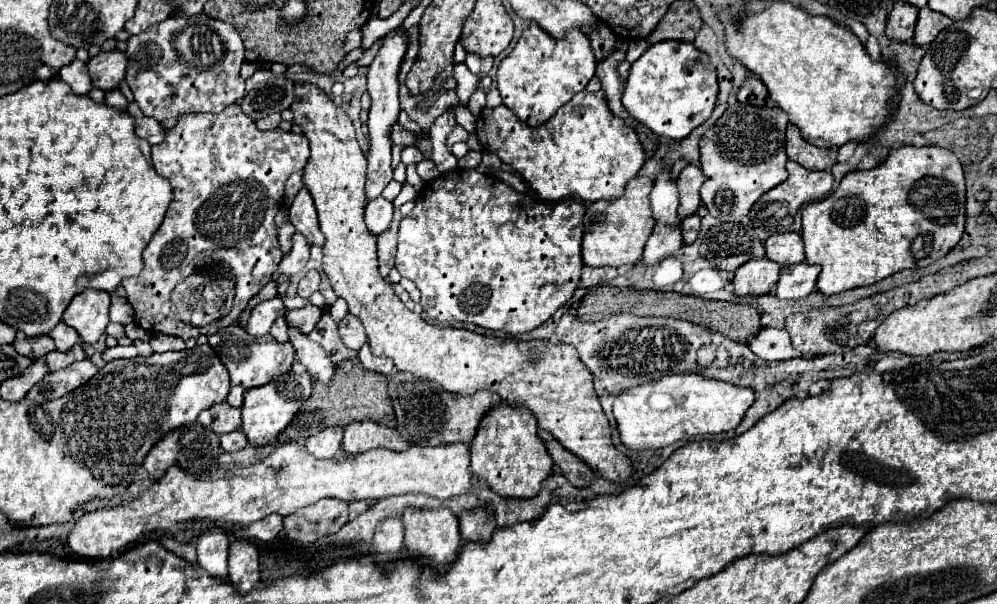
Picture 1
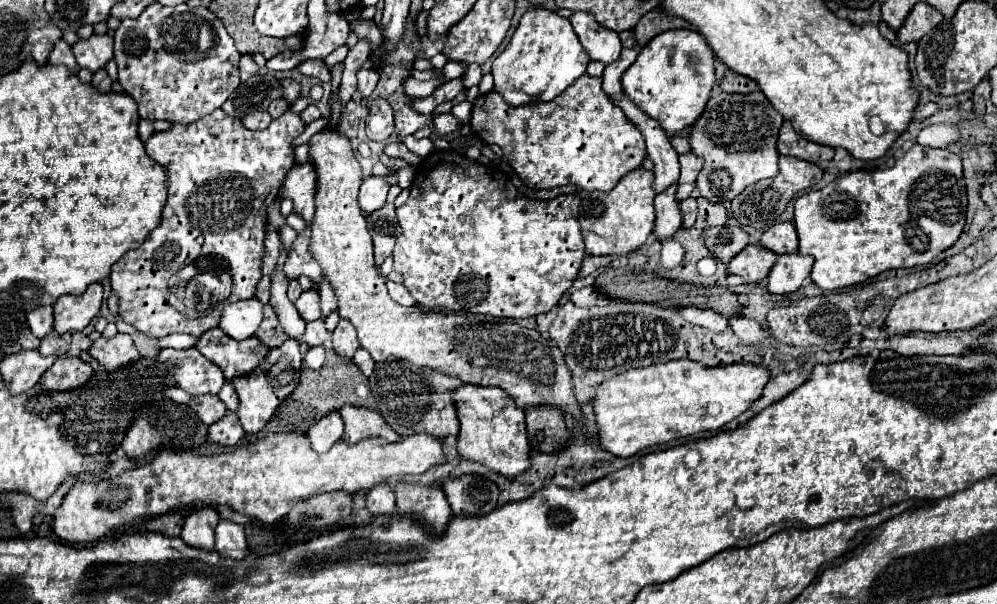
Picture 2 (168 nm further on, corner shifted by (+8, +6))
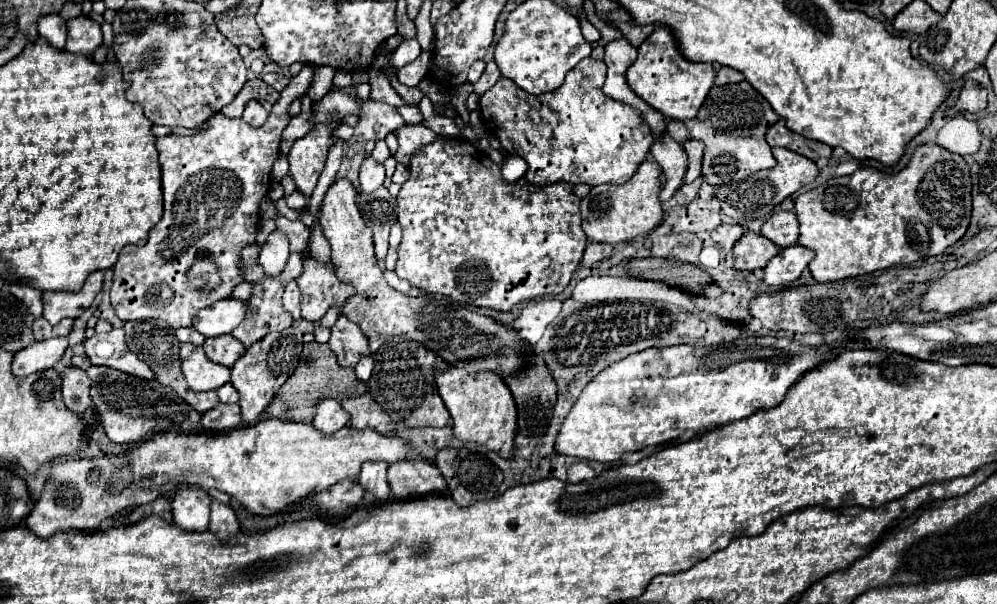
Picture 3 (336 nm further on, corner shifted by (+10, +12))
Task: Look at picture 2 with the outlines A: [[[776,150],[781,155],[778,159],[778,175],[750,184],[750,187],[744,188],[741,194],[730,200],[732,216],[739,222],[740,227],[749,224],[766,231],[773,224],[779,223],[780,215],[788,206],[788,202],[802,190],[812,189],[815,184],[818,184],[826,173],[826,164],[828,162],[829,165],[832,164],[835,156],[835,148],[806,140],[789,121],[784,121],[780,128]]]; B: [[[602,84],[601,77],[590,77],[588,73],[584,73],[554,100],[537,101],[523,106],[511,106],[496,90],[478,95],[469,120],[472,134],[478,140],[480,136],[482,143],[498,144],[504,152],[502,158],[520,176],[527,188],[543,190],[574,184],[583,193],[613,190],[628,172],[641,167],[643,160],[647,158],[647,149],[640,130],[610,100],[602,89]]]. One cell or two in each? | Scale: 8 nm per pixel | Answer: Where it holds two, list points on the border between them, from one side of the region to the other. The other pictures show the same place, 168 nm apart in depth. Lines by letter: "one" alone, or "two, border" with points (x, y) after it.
A: two, border (781, 155), (785, 154), (799, 159), (806, 159), (824, 169)
B: one

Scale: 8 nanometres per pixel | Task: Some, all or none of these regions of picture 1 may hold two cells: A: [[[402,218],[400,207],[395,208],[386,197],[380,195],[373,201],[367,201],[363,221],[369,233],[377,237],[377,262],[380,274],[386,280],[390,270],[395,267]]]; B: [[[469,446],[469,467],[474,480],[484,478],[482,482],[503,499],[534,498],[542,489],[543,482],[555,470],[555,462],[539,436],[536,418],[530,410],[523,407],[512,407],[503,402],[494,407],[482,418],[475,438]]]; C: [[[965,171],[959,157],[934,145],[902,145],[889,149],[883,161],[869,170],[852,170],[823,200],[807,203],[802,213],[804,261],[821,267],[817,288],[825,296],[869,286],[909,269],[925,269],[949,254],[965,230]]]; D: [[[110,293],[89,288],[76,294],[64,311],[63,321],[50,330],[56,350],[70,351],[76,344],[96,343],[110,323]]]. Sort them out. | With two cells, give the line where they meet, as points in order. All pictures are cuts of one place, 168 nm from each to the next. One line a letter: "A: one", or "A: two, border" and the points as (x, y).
A: two, border (394, 207), (389, 227), (377, 237)
B: one
C: one
D: two, border (63, 320), (74, 330), (83, 341)

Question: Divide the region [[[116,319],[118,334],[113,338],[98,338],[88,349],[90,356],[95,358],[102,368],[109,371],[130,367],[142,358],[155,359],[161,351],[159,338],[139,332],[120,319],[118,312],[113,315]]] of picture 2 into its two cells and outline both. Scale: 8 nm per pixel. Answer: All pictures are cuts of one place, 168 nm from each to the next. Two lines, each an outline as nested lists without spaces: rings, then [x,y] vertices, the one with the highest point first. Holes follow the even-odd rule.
[[[118,312],[113,315],[116,319],[116,327],[118,333],[125,333],[132,337],[134,346],[136,346],[140,355],[143,358],[155,359],[158,357],[161,351],[161,346],[159,346],[159,338],[146,335],[143,332],[139,332],[133,326],[129,326],[126,322],[120,319]]]
[[[118,333],[109,339],[98,338],[88,352],[102,368],[109,371],[130,367],[143,358],[134,346],[132,337],[125,333]]]

